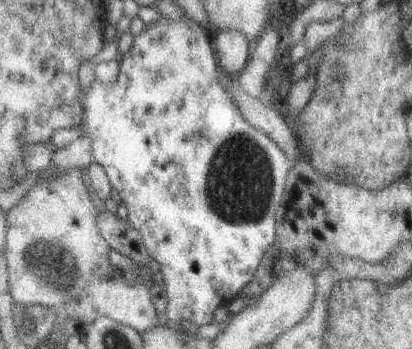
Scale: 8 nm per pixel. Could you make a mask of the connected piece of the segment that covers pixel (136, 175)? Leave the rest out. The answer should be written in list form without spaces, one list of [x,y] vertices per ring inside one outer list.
[[[182,16],[180,19],[166,19],[164,17],[160,18],[157,22],[150,22],[143,27],[143,30],[138,33],[138,35],[133,37],[132,46],[130,49],[119,59],[119,72],[115,77],[114,83],[109,83],[108,85],[101,85],[99,81],[92,80],[91,87],[87,90],[86,93],[81,91],[81,96],[79,100],[81,101],[81,107],[84,112],[84,117],[82,117],[82,127],[79,127],[81,130],[81,135],[86,135],[87,140],[90,141],[90,154],[91,154],[91,163],[99,165],[105,176],[107,177],[110,187],[118,193],[120,196],[121,204],[127,209],[127,216],[125,217],[125,222],[137,231],[137,235],[142,240],[142,243],[145,245],[149,257],[158,263],[160,267],[160,275],[162,276],[162,286],[164,297],[166,298],[167,304],[164,308],[164,313],[166,315],[167,323],[165,325],[166,329],[173,330],[176,333],[185,333],[181,331],[181,323],[186,321],[189,325],[198,327],[199,325],[204,325],[205,323],[211,322],[211,319],[214,317],[214,313],[217,313],[221,310],[224,305],[235,299],[235,295],[239,292],[239,289],[242,289],[246,283],[248,283],[252,278],[255,272],[259,269],[260,260],[266,254],[269,247],[274,241],[274,214],[277,205],[279,204],[279,199],[281,198],[283,192],[283,185],[286,181],[287,173],[291,168],[291,165],[295,162],[292,161],[286,154],[282,153],[266,135],[261,131],[254,129],[251,125],[248,125],[242,116],[239,114],[239,111],[236,109],[236,106],[232,103],[232,100],[229,98],[229,94],[223,89],[217,80],[217,61],[215,58],[215,53],[211,41],[211,33],[209,33],[204,27],[201,27],[197,22],[188,19],[188,16]]]

